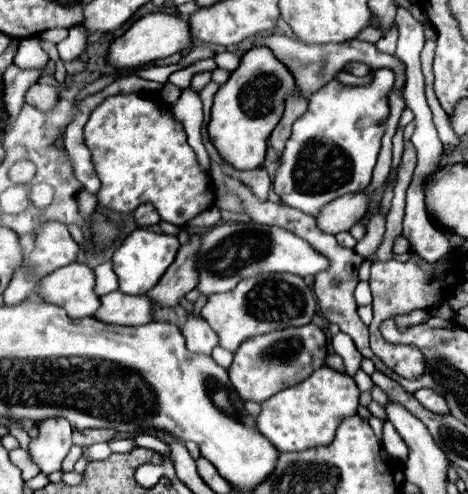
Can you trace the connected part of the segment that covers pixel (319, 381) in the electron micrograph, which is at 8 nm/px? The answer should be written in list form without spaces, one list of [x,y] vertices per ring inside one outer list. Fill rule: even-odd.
[[[328,366],[318,368],[302,380],[278,394],[270,400],[262,402],[262,410],[256,418],[258,430],[280,450],[280,452],[302,452],[316,446],[326,446],[334,440],[336,428],[342,418],[352,416],[358,408],[358,386],[356,382],[342,372],[336,372]]]

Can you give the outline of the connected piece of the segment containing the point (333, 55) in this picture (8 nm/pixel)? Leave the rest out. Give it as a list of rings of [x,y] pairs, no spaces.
[[[268,36],[268,38],[262,38],[258,40],[256,44],[262,44],[262,46],[268,46],[274,56],[284,62],[290,72],[294,72],[294,78],[296,78],[296,84],[298,88],[302,88],[302,92],[306,92],[306,98],[310,98],[314,92],[318,92],[318,88],[326,86],[330,80],[334,80],[336,72],[342,70],[344,64],[348,62],[364,62],[368,64],[370,68],[390,68],[394,74],[396,74],[396,82],[394,82],[394,88],[392,92],[388,94],[388,106],[390,106],[390,116],[388,116],[388,122],[386,122],[386,132],[384,132],[384,138],[382,138],[382,150],[380,150],[380,156],[378,156],[378,162],[376,162],[376,168],[374,168],[374,178],[372,178],[372,184],[364,190],[368,196],[372,196],[372,192],[376,188],[380,188],[380,184],[388,178],[390,174],[390,162],[392,162],[392,136],[398,128],[398,120],[400,120],[400,114],[404,110],[404,98],[402,98],[402,88],[404,88],[404,64],[396,58],[396,56],[390,56],[390,54],[384,54],[384,52],[378,52],[378,48],[370,42],[362,42],[362,40],[350,40],[350,44],[302,44],[298,40],[292,40],[292,38],[286,38],[286,36]]]

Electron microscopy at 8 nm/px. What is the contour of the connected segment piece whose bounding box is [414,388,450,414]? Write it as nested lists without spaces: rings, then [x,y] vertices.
[[[422,388],[414,396],[418,398],[418,402],[422,402],[422,406],[426,406],[434,414],[450,414],[450,408],[448,408],[446,400],[442,396],[438,396],[434,390]]]

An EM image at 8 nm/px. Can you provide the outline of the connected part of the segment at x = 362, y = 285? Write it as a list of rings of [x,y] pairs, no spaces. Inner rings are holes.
[[[360,281],[358,286],[356,286],[356,292],[354,292],[354,296],[356,296],[356,302],[358,302],[358,306],[372,304],[369,282]]]

